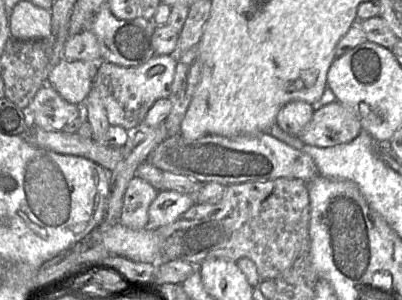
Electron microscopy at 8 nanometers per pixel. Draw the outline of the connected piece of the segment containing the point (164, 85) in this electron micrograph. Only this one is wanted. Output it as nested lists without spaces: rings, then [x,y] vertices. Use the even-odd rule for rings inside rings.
[[[154,55],[146,63],[136,67],[123,67],[107,61],[98,62],[94,87],[104,104],[110,125],[120,126],[133,132],[143,125],[148,110],[159,99],[169,98],[176,70],[177,58],[173,55]],[[157,65],[164,67],[162,73],[149,77],[148,71]]]

